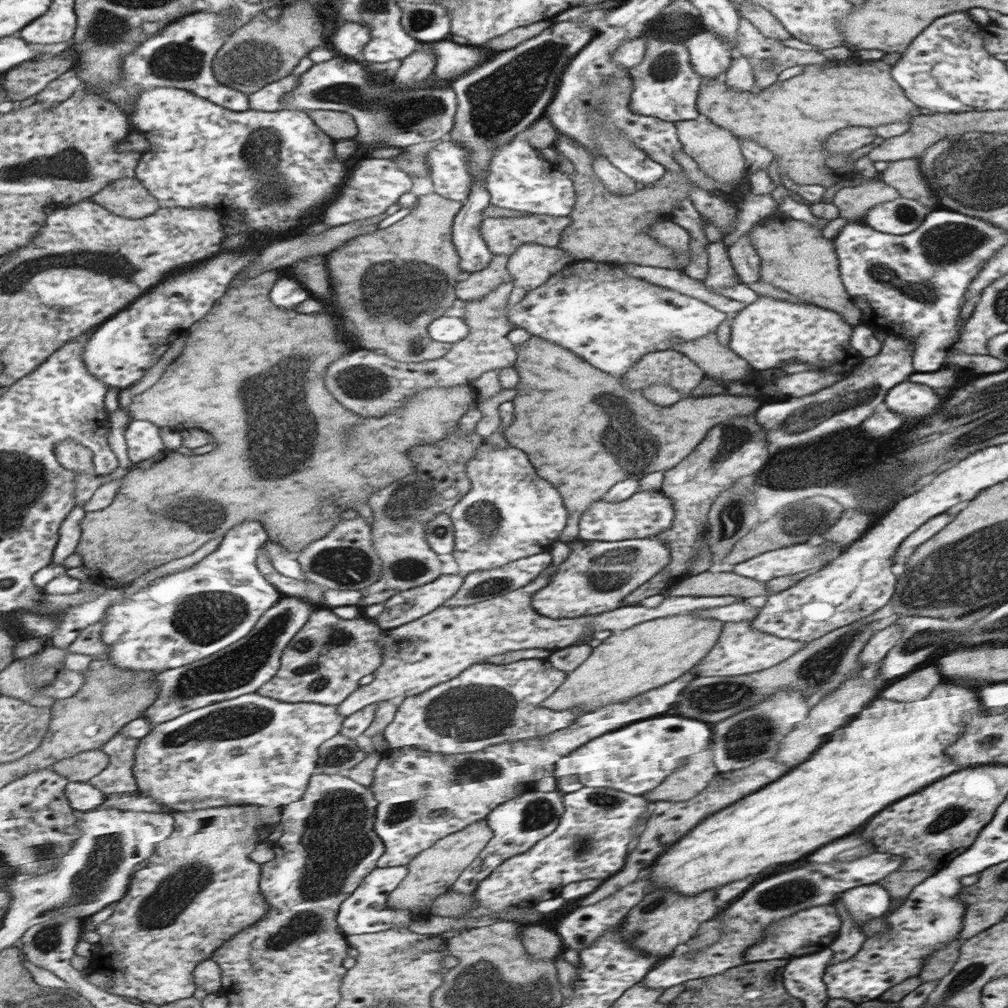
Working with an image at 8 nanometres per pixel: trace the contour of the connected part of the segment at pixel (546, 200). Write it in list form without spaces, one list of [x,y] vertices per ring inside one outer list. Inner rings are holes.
[[[516,135],[512,142],[494,149],[494,157],[490,157],[488,171],[484,175],[484,189],[491,197],[490,203],[500,208],[516,210],[528,214],[568,217],[574,206],[575,186],[572,180],[560,172],[558,164],[552,164],[542,158],[538,150],[534,150],[526,140]]]

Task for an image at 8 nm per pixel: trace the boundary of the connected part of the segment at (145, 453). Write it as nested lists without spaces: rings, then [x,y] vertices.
[[[135,420],[128,428],[128,447],[124,453],[128,466],[151,460],[168,450],[162,437],[162,426],[148,420]]]

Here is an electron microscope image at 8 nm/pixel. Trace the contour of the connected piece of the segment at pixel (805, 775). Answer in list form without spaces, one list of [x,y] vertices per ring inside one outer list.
[[[938,684],[920,702],[908,704],[884,698],[878,700],[878,704],[874,704],[870,712],[862,712],[854,724],[838,728],[838,732],[834,732],[834,736],[830,736],[830,740],[818,748],[810,760],[798,764],[794,770],[782,776],[782,780],[776,780],[770,784],[770,788],[762,788],[762,792],[754,792],[754,796],[746,796],[742,804],[734,804],[734,808],[726,808],[726,812],[718,812],[718,816],[710,816],[710,820],[706,820],[698,832],[686,836],[682,844],[674,844],[674,848],[670,848],[670,852],[658,860],[660,866],[654,864],[650,868],[654,886],[668,886],[678,888],[678,892],[698,894],[708,888],[724,886],[732,880],[742,880],[750,874],[760,874],[760,870],[772,864],[800,860],[820,846],[840,836],[852,834],[882,808],[930,786],[950,772],[960,770],[960,766],[954,764],[944,750],[964,734],[964,712],[972,710],[974,706],[982,706],[978,692],[944,684]]]

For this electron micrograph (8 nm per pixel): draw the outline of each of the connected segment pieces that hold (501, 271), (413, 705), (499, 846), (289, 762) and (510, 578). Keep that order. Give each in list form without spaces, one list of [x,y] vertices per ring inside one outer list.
[[[493,255],[488,267],[469,273],[467,278],[458,281],[457,295],[462,301],[482,299],[484,295],[493,291],[494,288],[506,281],[513,281],[512,274],[508,272],[509,256]]]
[[[548,659],[518,660],[508,664],[474,664],[452,680],[403,700],[397,707],[394,720],[384,728],[383,735],[388,741],[388,751],[412,747],[447,755],[462,754],[481,751],[504,742],[540,737],[564,729],[585,712],[577,706],[570,710],[550,710],[544,706],[544,702],[565,682],[566,676],[566,673],[554,669]]]
[[[558,790],[524,792],[522,796],[514,797],[494,808],[494,811],[486,816],[486,822],[493,829],[493,838],[489,840],[488,846],[480,852],[478,858],[474,859],[469,867],[461,873],[451,890],[460,895],[474,894],[482,880],[488,878],[492,872],[501,867],[505,860],[521,855],[532,848],[536,842],[552,834],[560,822],[562,812],[564,812],[562,794]]]
[[[254,692],[199,708],[176,720],[157,725],[138,746],[134,772],[144,795],[162,801],[172,813],[234,805],[280,808],[305,798],[318,771],[322,745],[340,735],[345,722],[340,705],[330,706],[314,701],[291,703]]]
[[[542,551],[515,560],[513,563],[504,564],[504,566],[471,572],[464,577],[464,583],[457,594],[454,595],[453,598],[446,600],[443,606],[446,608],[454,606],[470,606],[525,587],[526,585],[535,582],[541,572],[548,569],[552,560],[553,556],[550,553]]]

